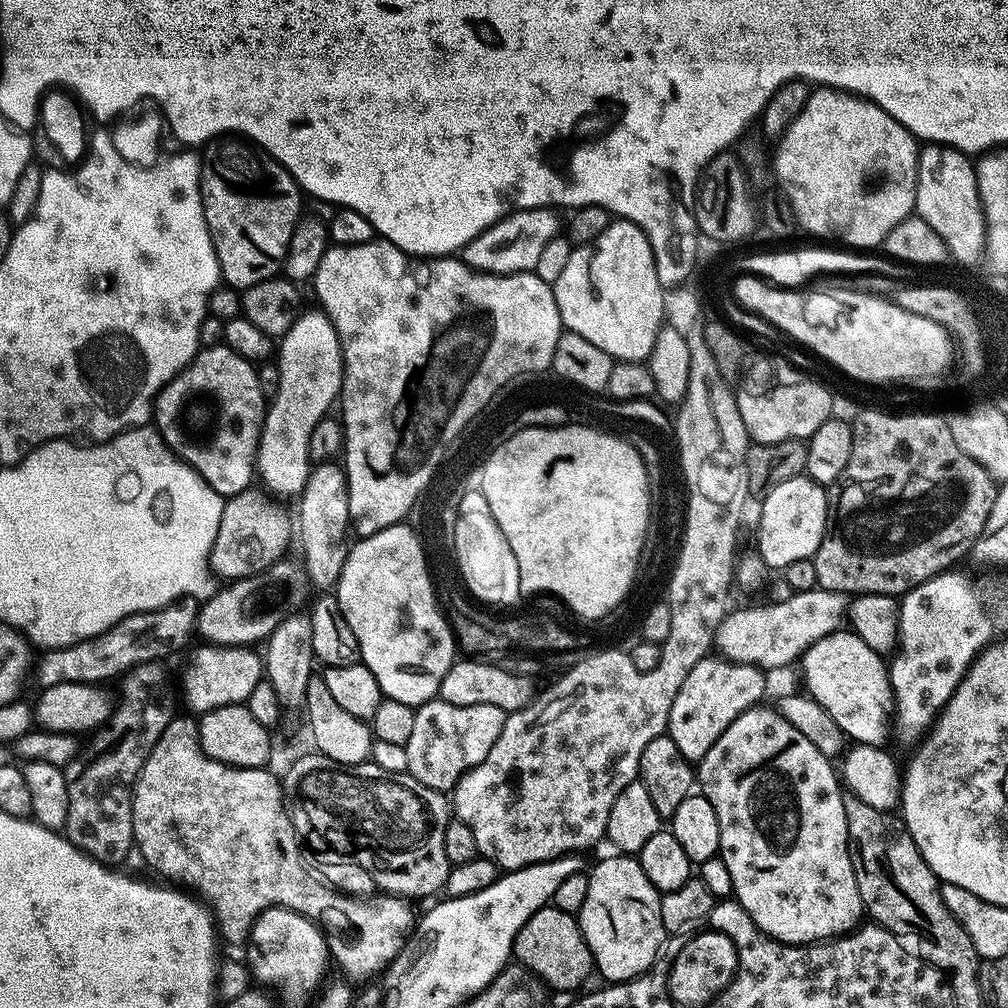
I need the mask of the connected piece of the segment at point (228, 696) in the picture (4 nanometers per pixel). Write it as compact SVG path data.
M209 645L196 649L182 676L184 698L198 714L224 705L245 703L254 692L254 687L263 681L265 665L263 657L248 646Z

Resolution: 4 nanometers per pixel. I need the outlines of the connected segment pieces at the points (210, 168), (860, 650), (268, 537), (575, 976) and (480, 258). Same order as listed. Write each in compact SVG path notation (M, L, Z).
M228 138L223 142L212 142L207 145L206 151L208 151L208 160L206 156L206 163L200 170L200 201L204 207L206 226L212 235L216 257L220 263L220 275L223 283L230 288L243 290L250 286L258 286L258 282L266 282L267 280L273 279L273 277L283 269L286 250L290 246L290 234L294 234L294 226L302 218L302 212L300 212L300 196L302 197L302 189L300 185L296 183L295 178L290 175L279 162L273 160L271 156L265 154L259 147L253 146L248 142L240 142L244 144L235 144L232 140L235 139Z
M837 630L828 636L822 637L818 642L809 646L803 654L804 684L807 695L819 702L834 718L834 722L842 729L849 741L858 744L885 743L884 739L890 736L890 717L894 712L894 697L892 694L892 679L888 677L889 665L881 653L870 650L862 638L858 638L851 630Z
M256 491L240 492L225 499L218 534L214 534L214 546L208 555L208 571L213 577L221 576L221 581L241 580L265 572L271 564L285 559L287 552L284 551L294 540L293 517L288 517L282 509L270 504L263 491Z
M551 906L539 908L526 922L526 926L518 930L512 954L523 967L539 976L552 990L577 991L579 984L594 972L592 955L580 929L579 919L573 913Z
M551 207L517 208L496 224L491 224L478 238L474 238L458 256L467 268L475 272L490 272L493 276L509 276L515 272L531 272L538 266L538 254L558 234L556 216Z

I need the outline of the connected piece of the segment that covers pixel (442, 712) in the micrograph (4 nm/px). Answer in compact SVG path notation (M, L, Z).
M439 698L419 705L410 742L404 745L408 775L436 792L451 793L456 783L490 754L490 746L502 734L505 715L498 706L454 706Z

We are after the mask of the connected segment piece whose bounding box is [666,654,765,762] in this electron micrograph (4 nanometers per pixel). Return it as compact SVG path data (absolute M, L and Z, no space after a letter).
M709 654L703 660L697 662L690 674L686 675L686 682L678 690L674 698L674 706L670 706L670 718L668 719L668 730L666 735L672 740L673 746L677 748L687 760L699 762L718 742L718 738L748 708L759 705L764 696L765 673L754 664L736 664L720 654Z

